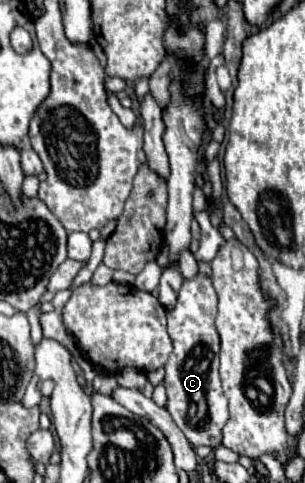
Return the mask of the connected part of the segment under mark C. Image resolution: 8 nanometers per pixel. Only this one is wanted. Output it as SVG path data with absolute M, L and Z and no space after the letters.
M198 272L194 278L186 278L178 292L172 310L166 310L170 320L168 334L174 342L174 350L166 364L166 410L184 432L192 446L216 448L222 444L222 428L228 422L228 398L222 392L218 378L218 352L220 336L214 326L218 314L218 294L212 286L212 278Z

